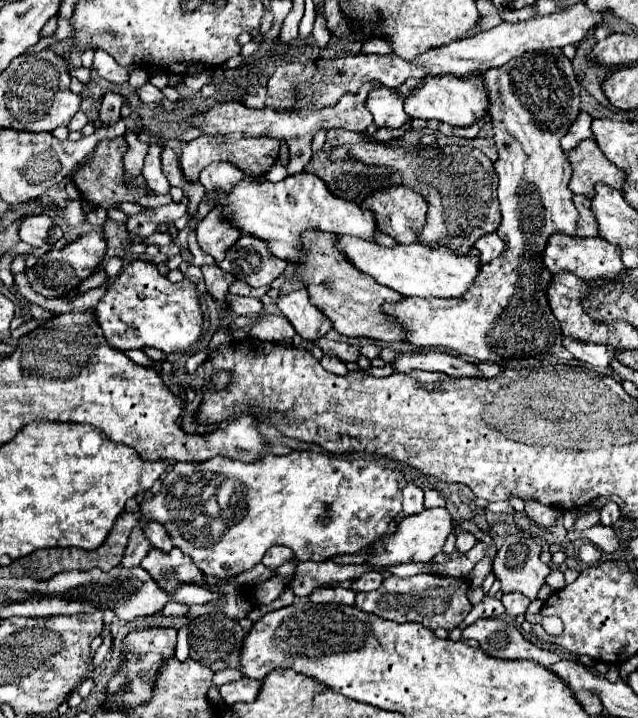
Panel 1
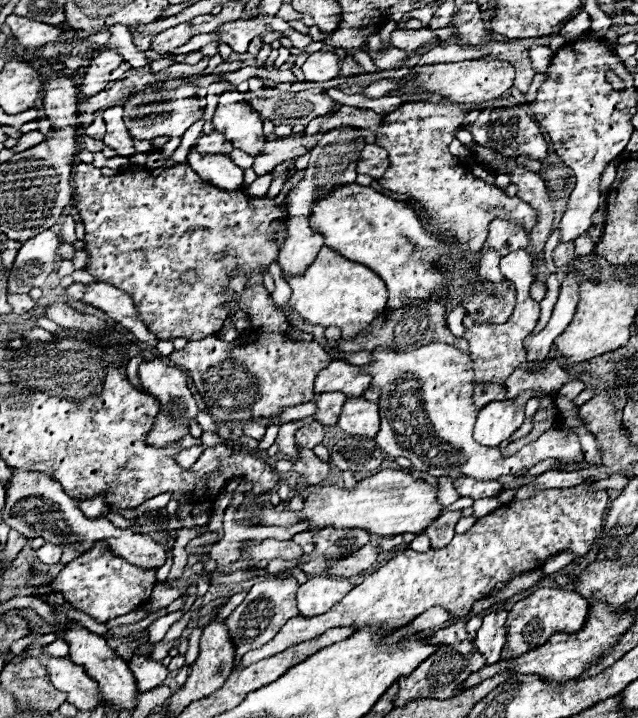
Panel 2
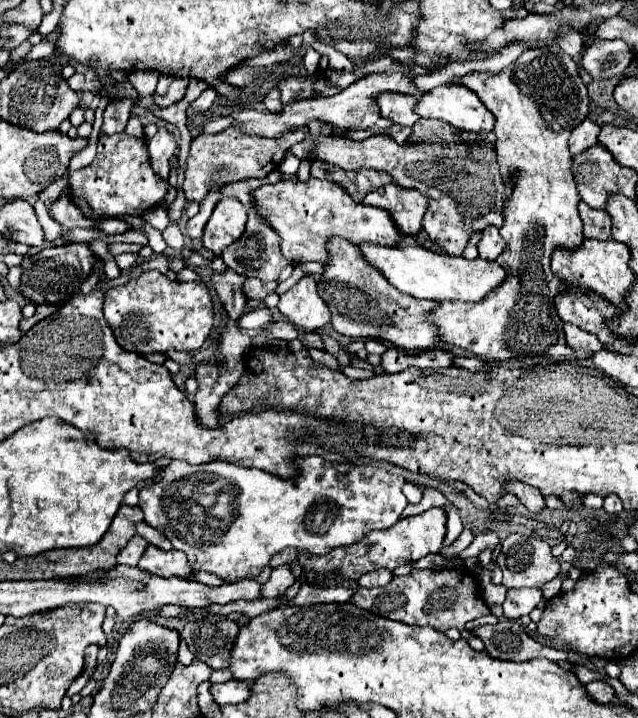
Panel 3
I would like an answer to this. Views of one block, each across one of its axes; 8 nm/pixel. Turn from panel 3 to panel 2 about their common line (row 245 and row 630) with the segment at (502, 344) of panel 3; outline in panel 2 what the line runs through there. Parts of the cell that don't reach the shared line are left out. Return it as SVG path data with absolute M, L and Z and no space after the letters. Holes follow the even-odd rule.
M540 586L530 596L512 606L506 620L506 644L502 648L502 658L516 658L530 650L536 650L538 646L546 644L546 640L556 632L576 634L576 630L582 630L586 618L588 618L588 604L586 600L582 600L580 594L564 588Z

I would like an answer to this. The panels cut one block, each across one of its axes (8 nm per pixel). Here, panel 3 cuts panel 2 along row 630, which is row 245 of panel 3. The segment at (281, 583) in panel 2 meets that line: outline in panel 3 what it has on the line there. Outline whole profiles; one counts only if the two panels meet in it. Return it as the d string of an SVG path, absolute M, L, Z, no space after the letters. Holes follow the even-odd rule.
M254 206L248 212L248 222L246 222L244 234L222 252L222 260L228 268L236 270L238 274L248 276L248 278L258 278L262 282L278 280L280 272L290 264L278 248L278 236L274 236L274 232L270 232L270 228L266 228L266 224L260 224L260 220L254 212Z

